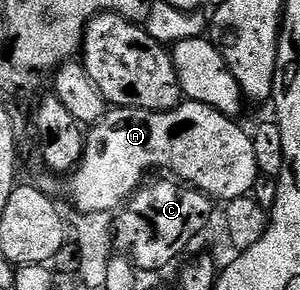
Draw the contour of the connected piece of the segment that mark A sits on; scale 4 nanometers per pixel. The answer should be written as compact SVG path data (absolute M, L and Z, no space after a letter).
M181 101L173 110L134 110L112 108L87 131L84 156L80 165L71 171L72 202L77 211L108 213L119 211L124 203L145 185L151 170L169 170L181 183L195 186L217 203L247 198L262 177L258 159L254 157L251 133L239 126L236 118L227 118L221 110L210 108L201 102Z

